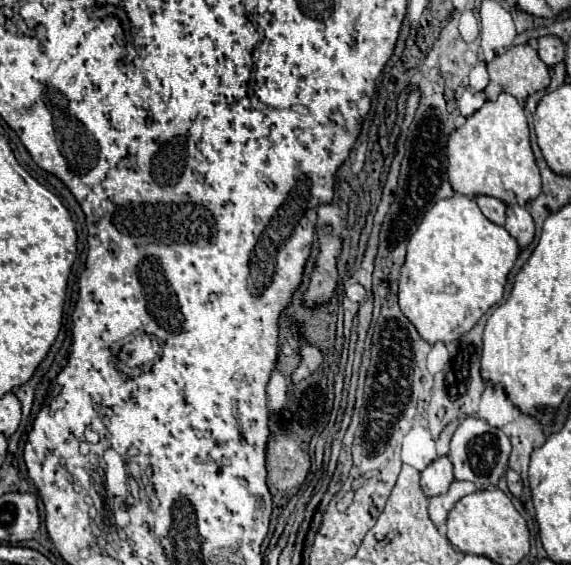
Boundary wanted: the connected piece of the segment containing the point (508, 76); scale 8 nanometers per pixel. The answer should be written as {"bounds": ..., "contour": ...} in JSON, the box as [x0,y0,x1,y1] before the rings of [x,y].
{"bounds":[485,44,549,102],"contour":[[[529,44],[525,46],[513,46],[505,54],[495,56],[491,64],[487,64],[489,72],[489,86],[485,88],[487,100],[495,100],[501,92],[507,92],[515,96],[519,102],[525,102],[529,96],[533,96],[539,90],[545,90],[549,86],[549,68],[539,60],[537,50]]]}

